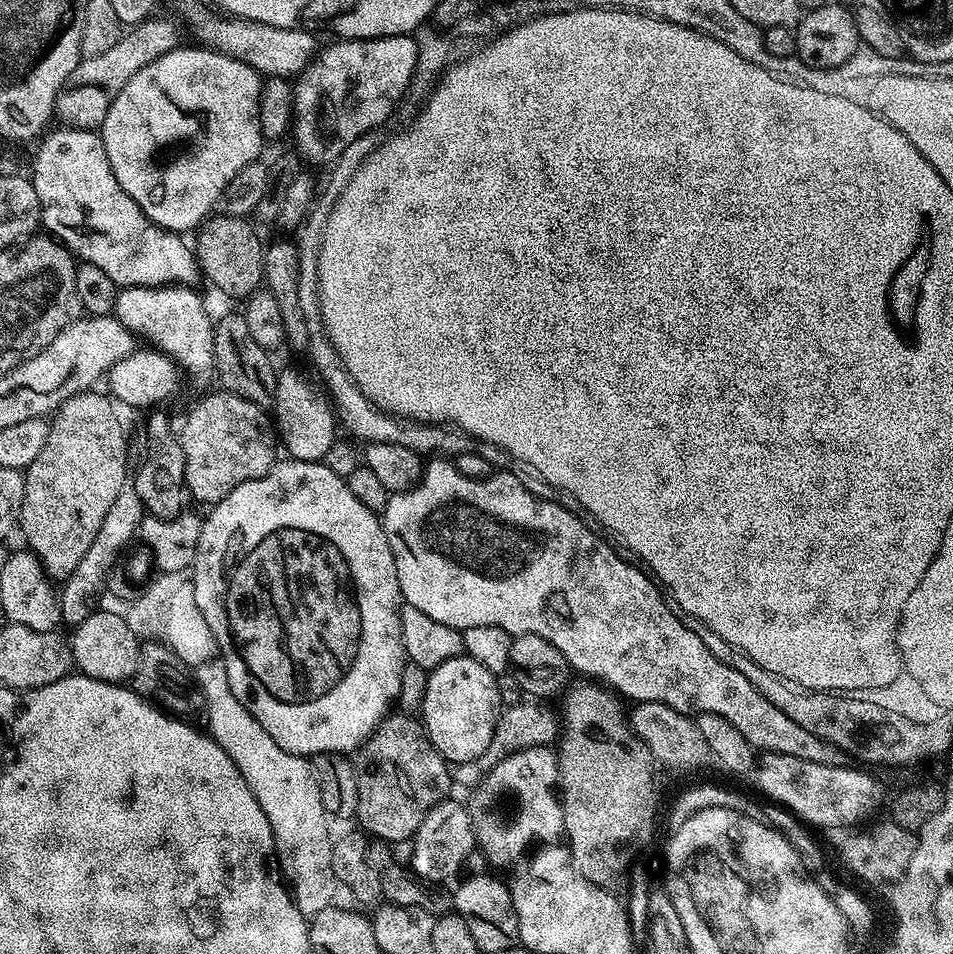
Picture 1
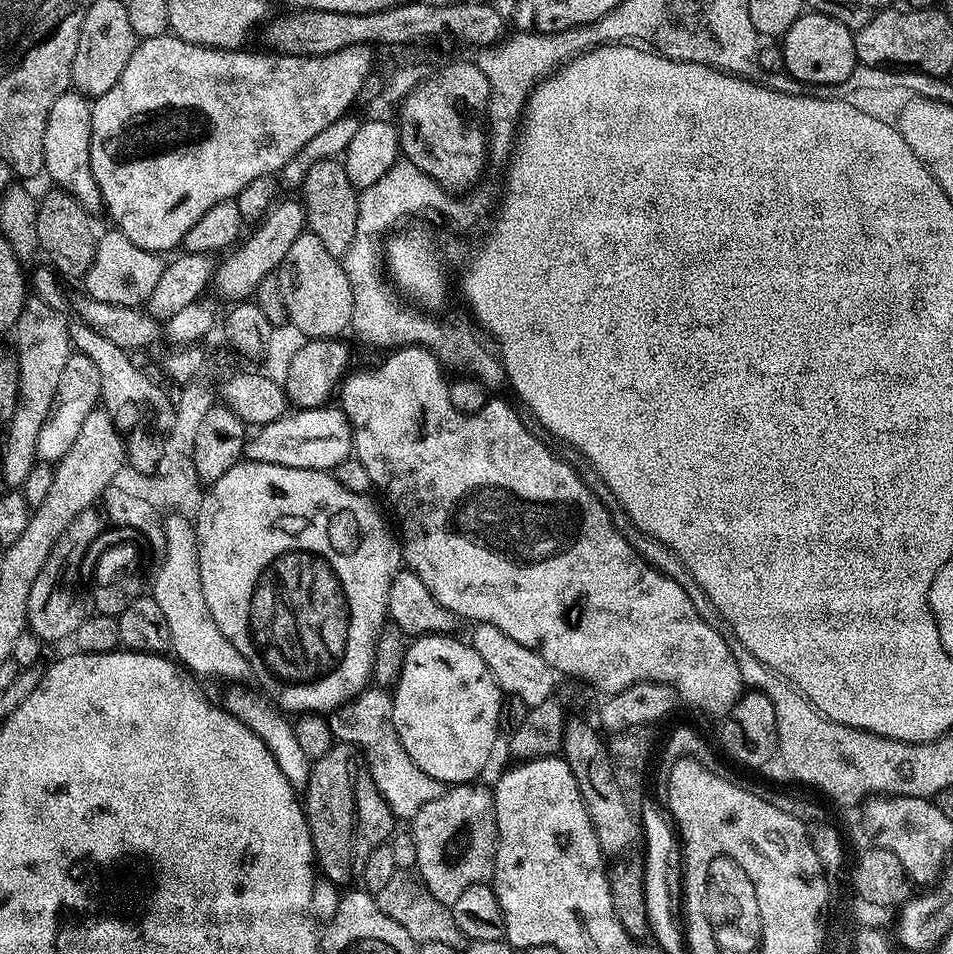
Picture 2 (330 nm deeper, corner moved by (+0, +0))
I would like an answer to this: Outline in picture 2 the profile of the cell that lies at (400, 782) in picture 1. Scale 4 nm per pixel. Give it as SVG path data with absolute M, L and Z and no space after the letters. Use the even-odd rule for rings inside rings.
M333 743L332 749L325 756L315 760L308 774L308 787L302 796L302 807L308 817L308 829L312 831L312 848L316 852L319 867L337 886L344 886L347 880L352 880L355 876L357 879L364 871L366 858L370 858L370 850L385 843L394 831L392 807L384 800L383 794L373 782L367 767L361 772L352 770L350 778L354 780L356 796L348 798L348 766L346 766L346 762L350 758L352 747L351 744Z

